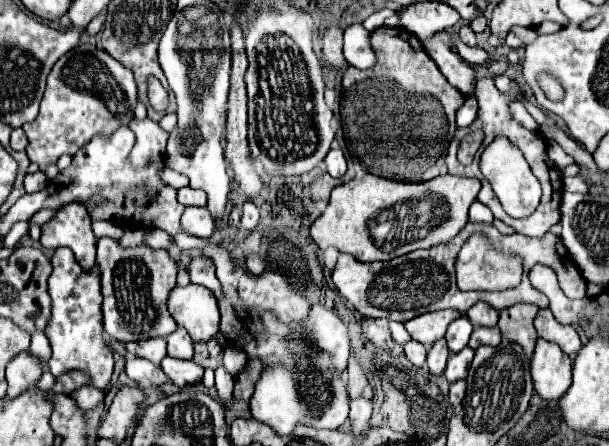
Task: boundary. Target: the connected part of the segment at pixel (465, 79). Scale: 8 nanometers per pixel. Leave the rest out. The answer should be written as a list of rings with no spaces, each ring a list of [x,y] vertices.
[[[437,36],[425,38],[423,46],[425,46],[427,54],[433,58],[433,62],[439,66],[441,74],[449,80],[451,86],[455,86],[465,96],[473,94],[473,90],[475,90],[475,70],[473,70],[471,64],[467,64],[453,48],[449,48]]]

